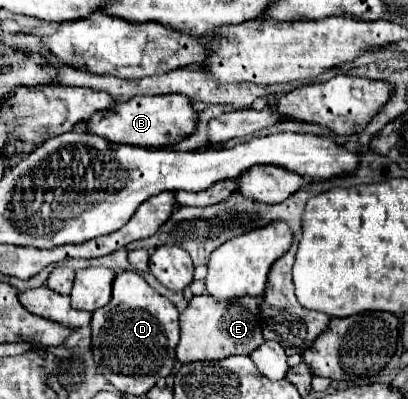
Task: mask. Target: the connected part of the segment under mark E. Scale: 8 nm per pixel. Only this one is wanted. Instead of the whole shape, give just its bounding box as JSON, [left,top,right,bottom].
[176,293,264,363]

